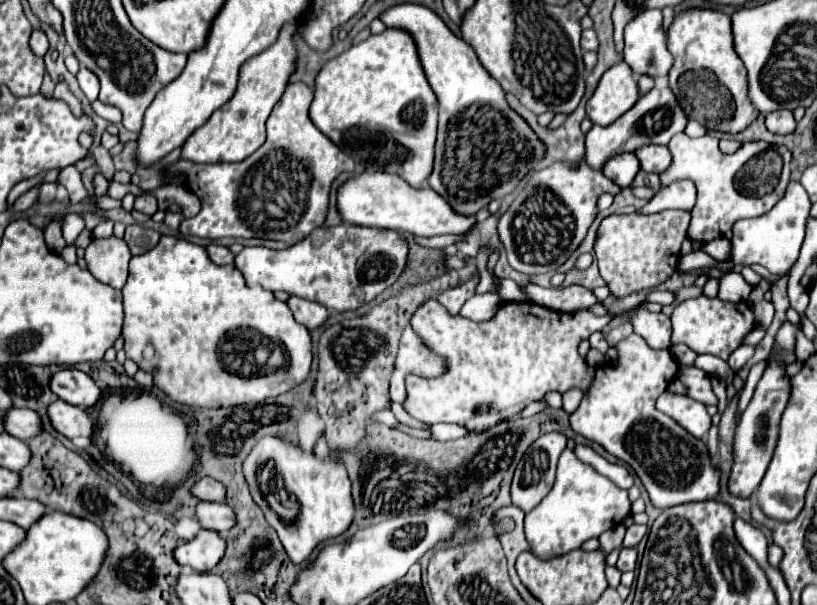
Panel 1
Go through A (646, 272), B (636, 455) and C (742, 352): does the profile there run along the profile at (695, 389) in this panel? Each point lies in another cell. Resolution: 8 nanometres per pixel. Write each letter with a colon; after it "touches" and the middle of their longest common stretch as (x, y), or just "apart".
A: apart
B: touches (681, 381)
C: apart

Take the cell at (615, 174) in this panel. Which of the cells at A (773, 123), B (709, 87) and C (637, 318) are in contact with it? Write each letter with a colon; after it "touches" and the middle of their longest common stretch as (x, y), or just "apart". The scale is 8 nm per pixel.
A: apart
B: apart
C: apart

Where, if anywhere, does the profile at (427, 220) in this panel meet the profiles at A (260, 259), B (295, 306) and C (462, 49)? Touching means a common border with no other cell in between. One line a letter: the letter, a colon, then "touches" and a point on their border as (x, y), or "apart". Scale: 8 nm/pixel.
A: touches (370, 226)
B: apart
C: touches (447, 201)

